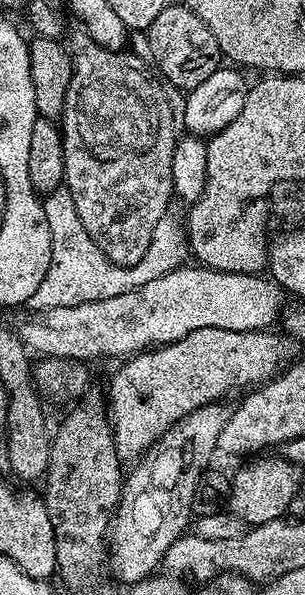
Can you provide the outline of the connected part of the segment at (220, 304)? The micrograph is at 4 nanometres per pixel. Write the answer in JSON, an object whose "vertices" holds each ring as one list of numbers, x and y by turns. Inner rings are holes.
{"vertices":[[185,263,159,279,114,298,79,303,78,306,53,305,34,312,29,315,33,317,22,323,19,336,34,354,41,353,37,355,42,358,69,357,72,361,89,363,92,357,125,359,154,347,170,345,183,339,183,335,191,335,191,331,199,331,199,327,223,327,223,331,269,331,278,324,283,312,283,290,276,281,256,273,224,273,193,265]]}

